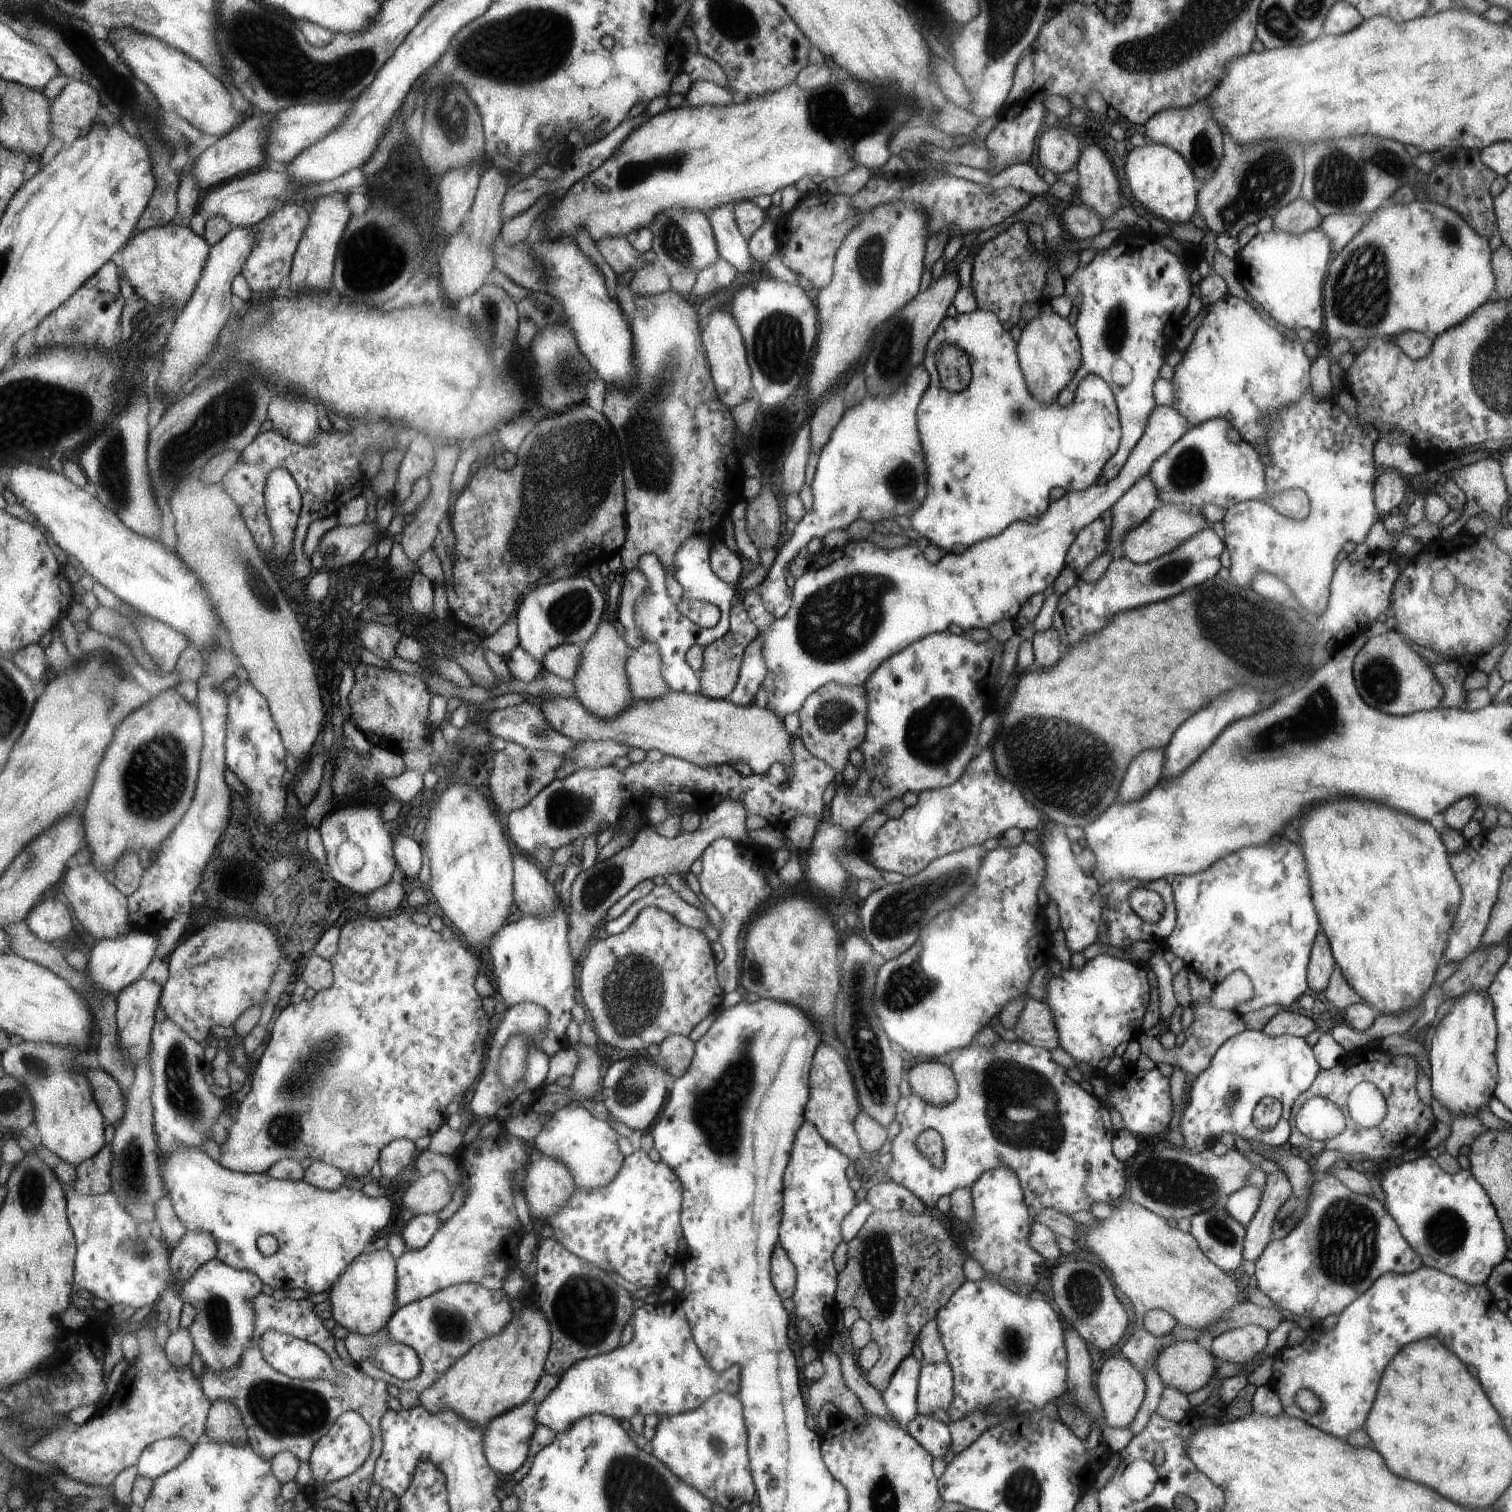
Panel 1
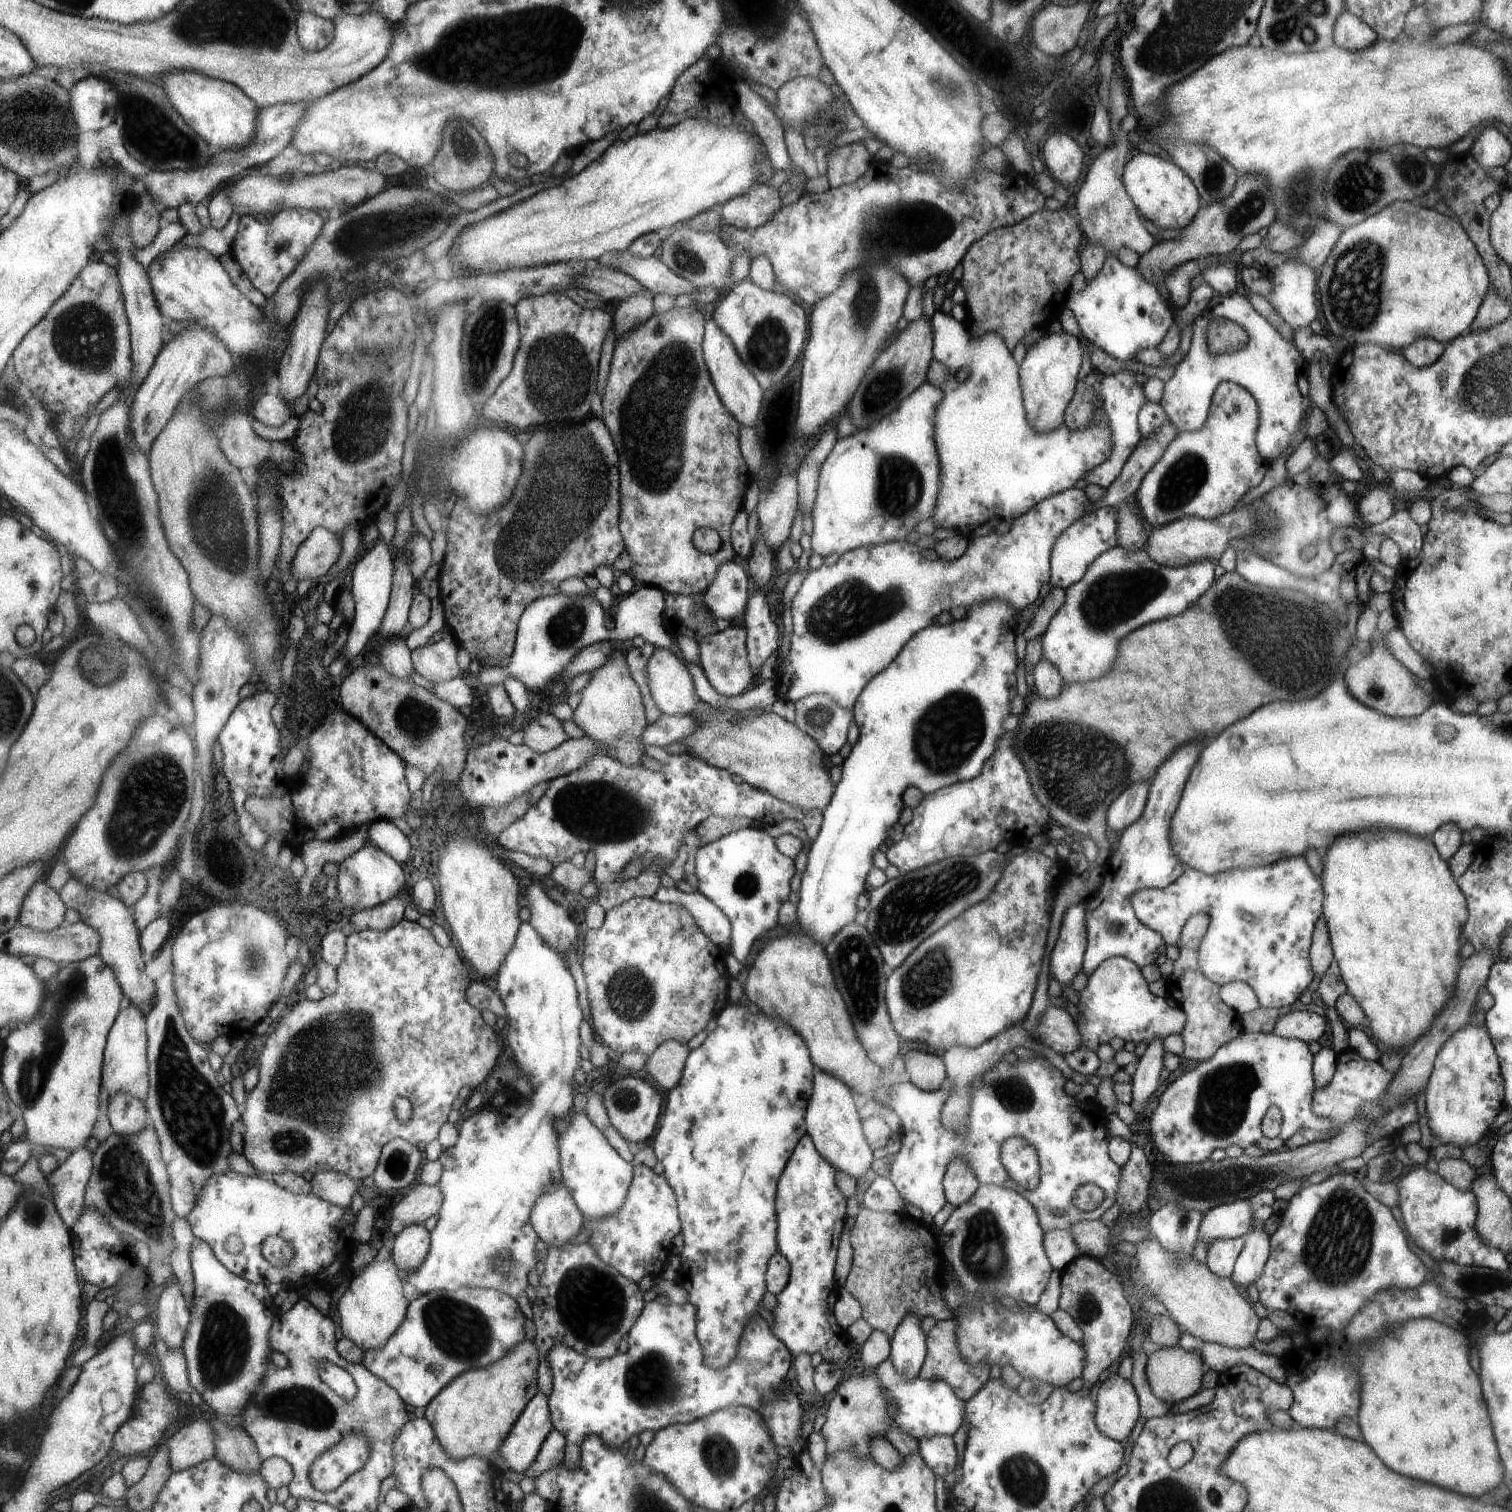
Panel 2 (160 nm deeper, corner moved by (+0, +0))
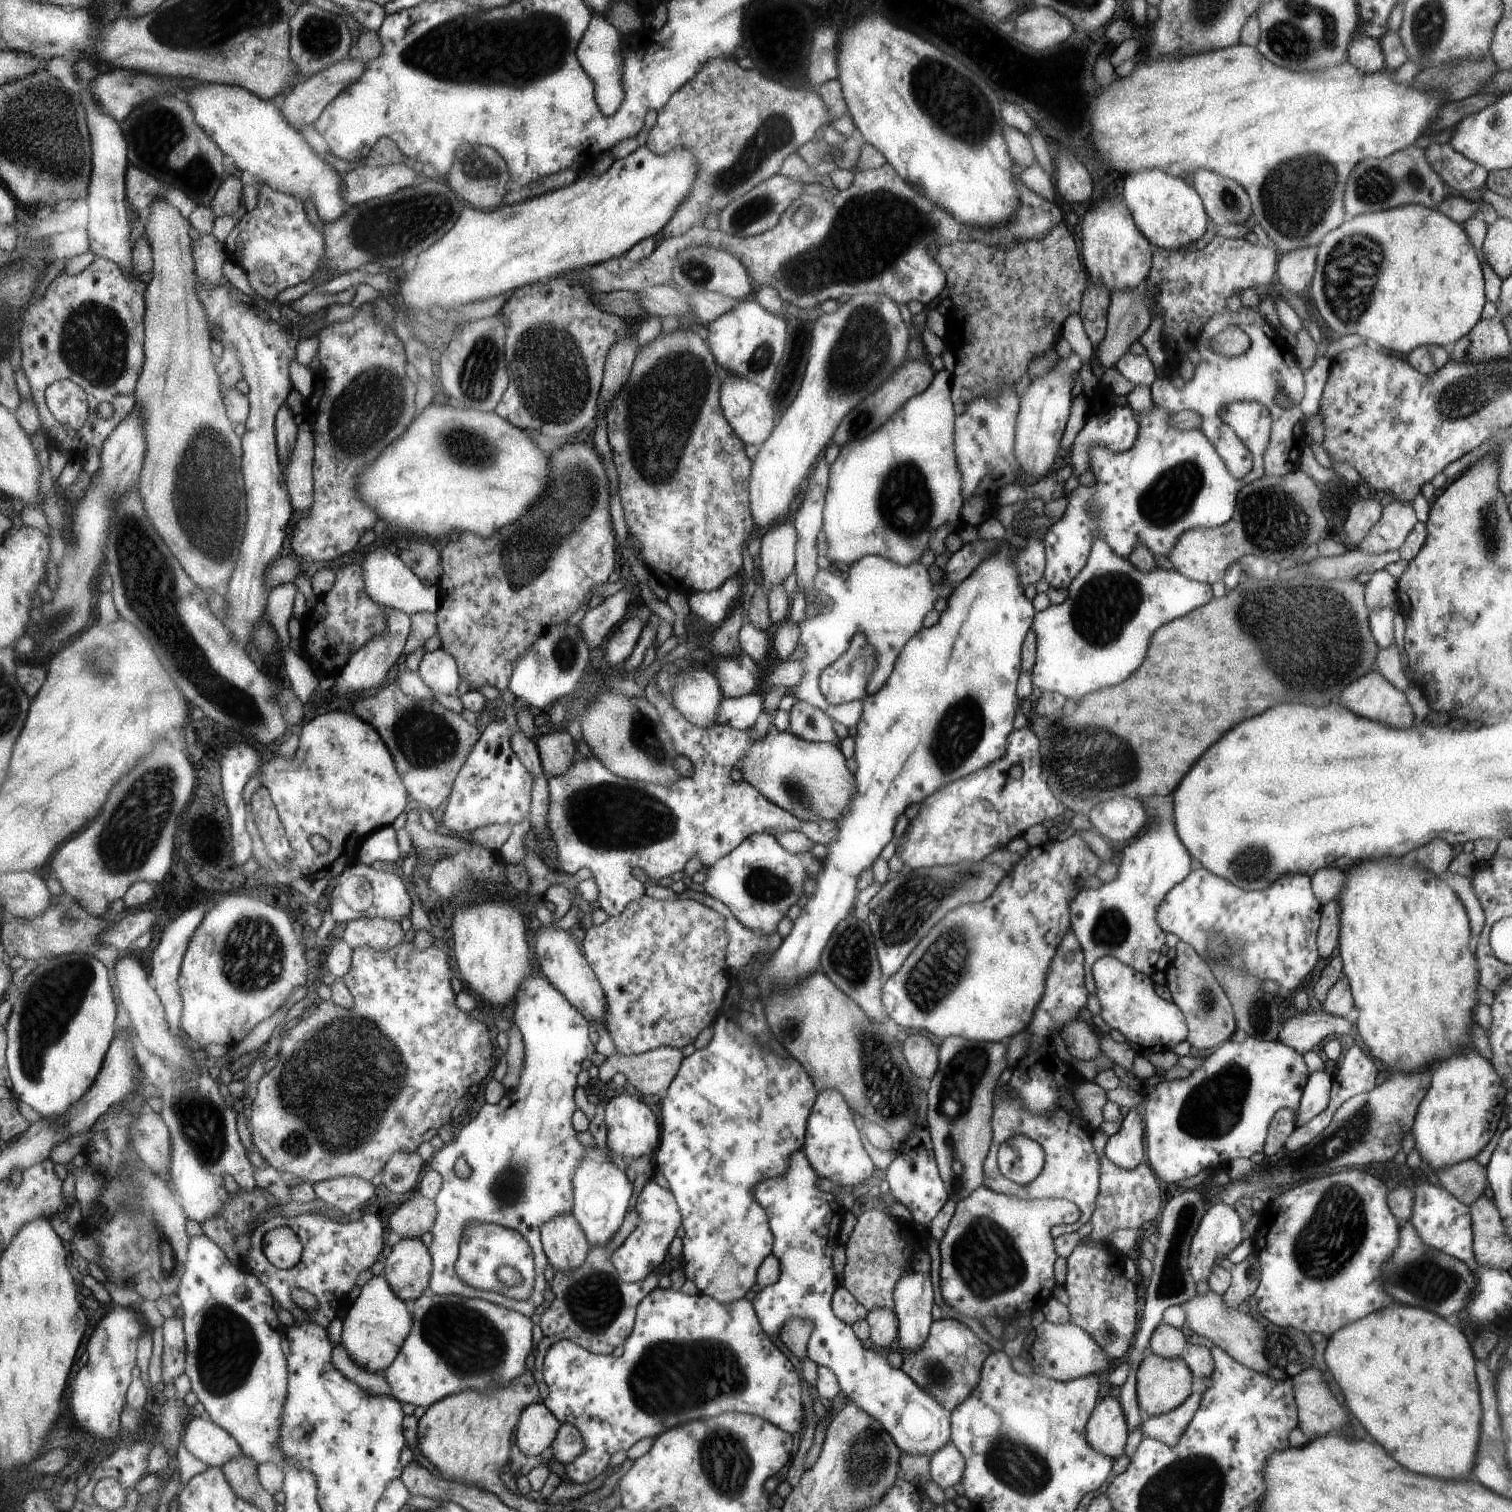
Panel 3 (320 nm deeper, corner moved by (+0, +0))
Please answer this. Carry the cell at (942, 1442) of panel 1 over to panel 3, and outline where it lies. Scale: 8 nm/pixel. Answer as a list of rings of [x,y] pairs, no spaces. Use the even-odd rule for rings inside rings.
[[[950,1440],[935,1450],[928,1457],[929,1476],[937,1486],[950,1492],[950,1489],[961,1481],[961,1474],[964,1474],[964,1456]]]

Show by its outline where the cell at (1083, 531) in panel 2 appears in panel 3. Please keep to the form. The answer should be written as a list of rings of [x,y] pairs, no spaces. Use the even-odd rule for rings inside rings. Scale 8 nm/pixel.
[[[1235,400],[1217,410],[1217,416],[1221,422],[1225,422],[1235,436],[1241,440],[1243,446],[1252,454],[1252,470],[1237,480],[1229,474],[1223,460],[1217,454],[1215,447],[1205,438],[1198,429],[1175,430],[1167,424],[1170,412],[1153,405],[1151,414],[1137,414],[1133,412],[1139,432],[1137,440],[1129,450],[1113,454],[1105,450],[1105,446],[1097,444],[1089,450],[1089,464],[1091,474],[1095,476],[1095,484],[1091,486],[1077,486],[1072,492],[1065,495],[1067,505],[1061,518],[1047,528],[1043,534],[1043,546],[1045,546],[1045,582],[1051,588],[1065,588],[1071,585],[1073,578],[1087,564],[1088,555],[1091,553],[1093,540],[1101,538],[1107,543],[1116,556],[1127,559],[1135,546],[1145,546],[1153,555],[1167,557],[1169,550],[1181,532],[1189,528],[1199,526],[1212,528],[1229,521],[1233,514],[1233,504],[1237,494],[1245,486],[1264,476],[1264,451],[1269,442],[1269,426],[1272,426],[1272,418],[1267,408],[1255,400]]]

